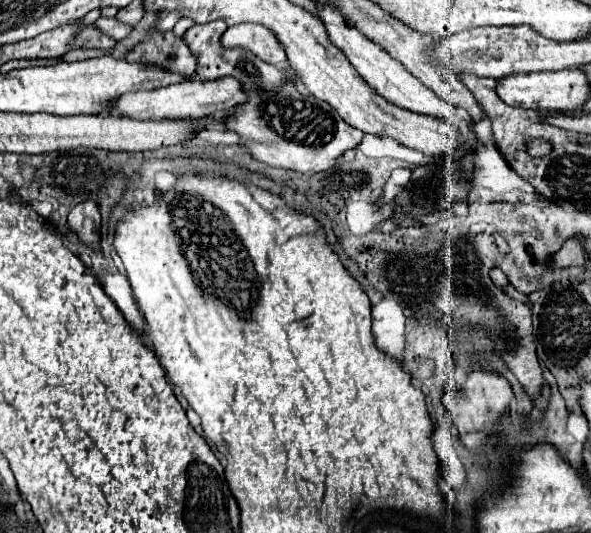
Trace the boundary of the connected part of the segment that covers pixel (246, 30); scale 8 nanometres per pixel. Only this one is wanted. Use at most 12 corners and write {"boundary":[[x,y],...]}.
{"boundary":[[240,23],[222,35],[224,49],[250,49],[276,65],[282,45],[262,25]]}

